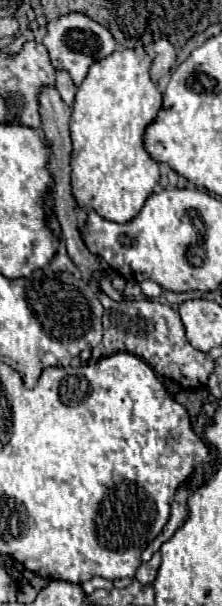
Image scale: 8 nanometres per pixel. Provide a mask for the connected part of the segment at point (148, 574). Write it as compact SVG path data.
M155 552L149 562L145 562L145 564L139 566L135 578L137 578L141 584L151 584L151 582L157 578L157 568L159 568L159 566L161 566L161 554Z

